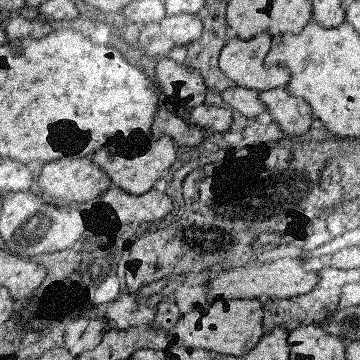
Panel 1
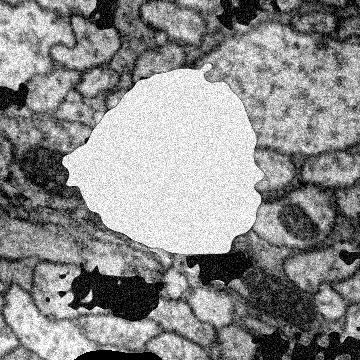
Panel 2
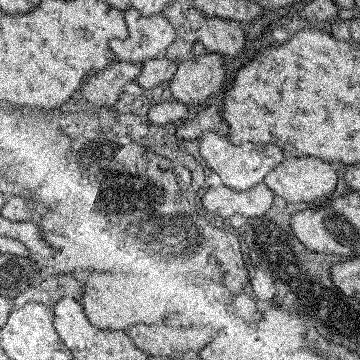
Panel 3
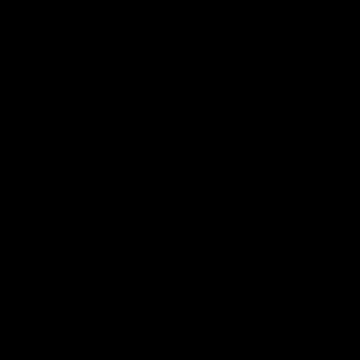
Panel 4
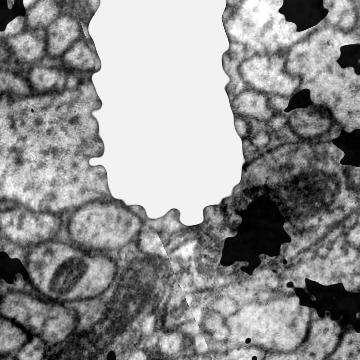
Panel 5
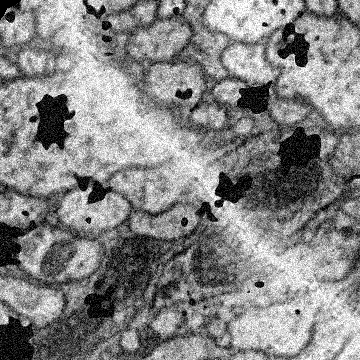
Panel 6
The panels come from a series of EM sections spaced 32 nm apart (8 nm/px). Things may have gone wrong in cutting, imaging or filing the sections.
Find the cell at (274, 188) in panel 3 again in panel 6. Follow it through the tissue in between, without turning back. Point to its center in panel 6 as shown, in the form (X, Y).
(88, 210)

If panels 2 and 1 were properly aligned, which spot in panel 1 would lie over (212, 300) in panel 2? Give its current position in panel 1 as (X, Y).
(84, 326)

